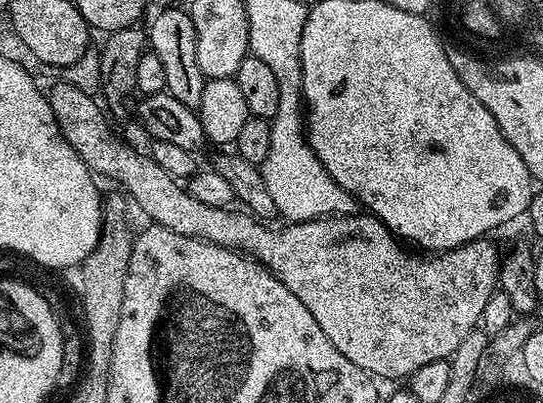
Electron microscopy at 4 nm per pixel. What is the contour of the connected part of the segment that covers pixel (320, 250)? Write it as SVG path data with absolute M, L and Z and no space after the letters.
M55 81L47 90L53 119L61 135L93 174L104 175L120 183L129 200L133 204L135 202L150 218L147 220L151 224L167 227L172 229L172 233L193 239L205 239L207 243L228 247L231 251L241 251L268 267L281 283L288 285L288 289L300 297L300 301L304 301L304 309L316 317L320 329L324 329L324 337L328 337L328 341L332 341L332 345L336 345L336 349L340 349L340 353L344 353L344 357L348 357L348 361L362 371L379 380L405 380L416 369L420 369L420 365L428 365L437 359L449 360L456 345L460 345L460 341L464 341L464 337L468 337L468 333L481 324L484 304L499 286L500 251L489 243L489 238L473 239L451 251L430 253L423 257L413 250L402 251L403 244L375 215L369 213L286 223L279 231L273 231L270 228L273 226L245 210L234 211L230 207L213 207L204 205L204 201L196 201L189 190L179 180L164 173L164 169L160 169L160 165L156 165L149 154L141 154L117 137L108 123L107 112L95 96L80 90L78 85L70 81Z

